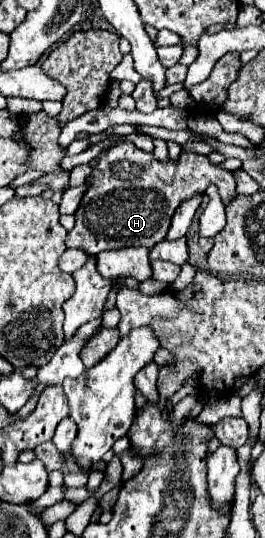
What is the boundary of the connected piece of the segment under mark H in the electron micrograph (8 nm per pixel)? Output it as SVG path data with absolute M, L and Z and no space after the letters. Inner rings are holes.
M132 142L116 144L104 150L86 180L88 190L82 196L78 208L76 226L68 232L66 246L80 248L96 256L102 250L126 248L126 246L146 246L166 238L174 210L190 198L192 194L204 192L210 184L216 184L224 206L228 206L236 194L236 182L232 172L222 170L202 154L180 154L180 166L174 162L158 164L152 154L136 148Z

